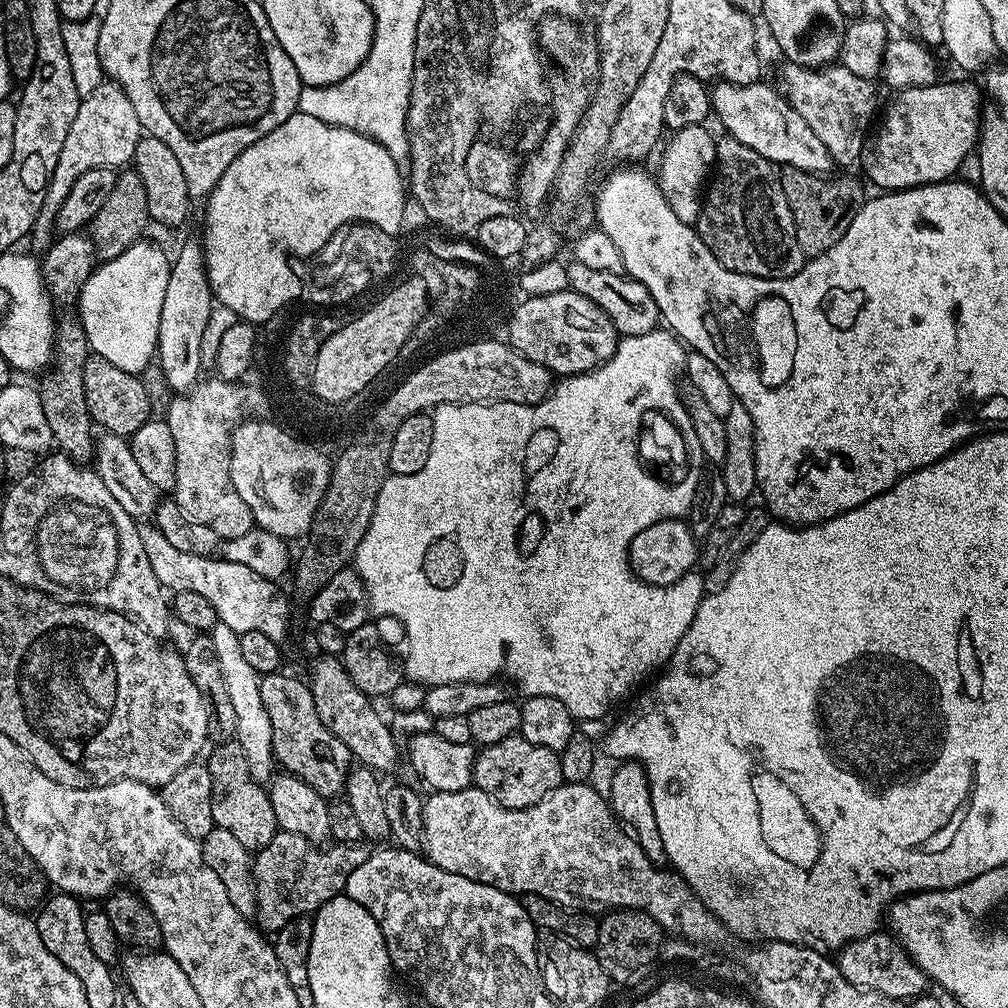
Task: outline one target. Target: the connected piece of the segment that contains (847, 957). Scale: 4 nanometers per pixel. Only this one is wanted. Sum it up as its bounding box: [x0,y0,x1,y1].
[838,930,930,1002]

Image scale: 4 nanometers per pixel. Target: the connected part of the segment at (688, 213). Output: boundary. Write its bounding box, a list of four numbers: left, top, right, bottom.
[658,124,716,225]

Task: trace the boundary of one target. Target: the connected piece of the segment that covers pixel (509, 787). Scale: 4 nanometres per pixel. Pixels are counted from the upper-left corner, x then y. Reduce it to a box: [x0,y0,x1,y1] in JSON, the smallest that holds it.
[472,734,564,808]

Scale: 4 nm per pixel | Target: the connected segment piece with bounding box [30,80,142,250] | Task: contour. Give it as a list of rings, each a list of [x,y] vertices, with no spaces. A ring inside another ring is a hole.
[[[105,80],[81,99],[74,123],[70,126],[70,134],[66,134],[66,142],[62,142],[62,154],[58,154],[58,162],[44,195],[44,205],[40,207],[40,212],[36,215],[36,225],[30,233],[30,240],[40,250],[47,249],[53,239],[56,215],[62,202],[66,202],[66,194],[70,194],[70,186],[74,186],[74,182],[78,182],[78,178],[82,178],[86,170],[123,169],[131,161],[141,137],[142,129],[134,106],[115,81]]]

